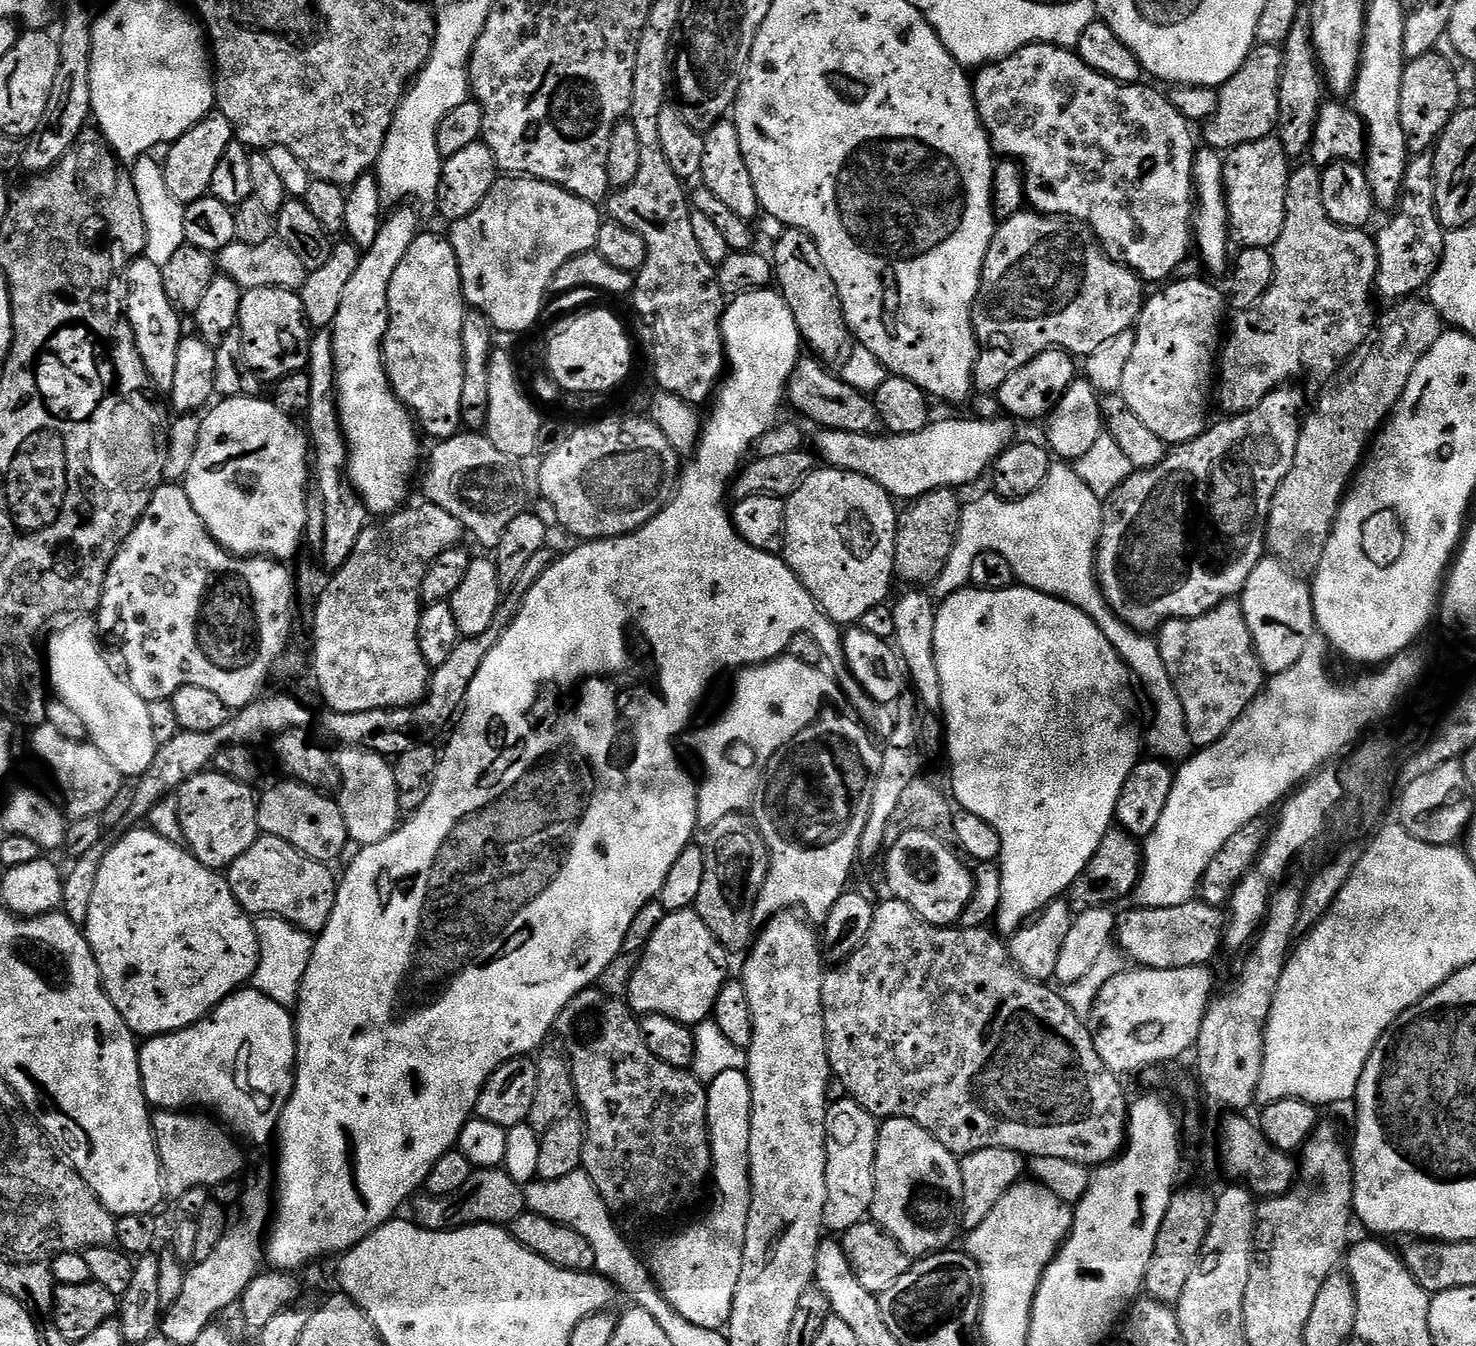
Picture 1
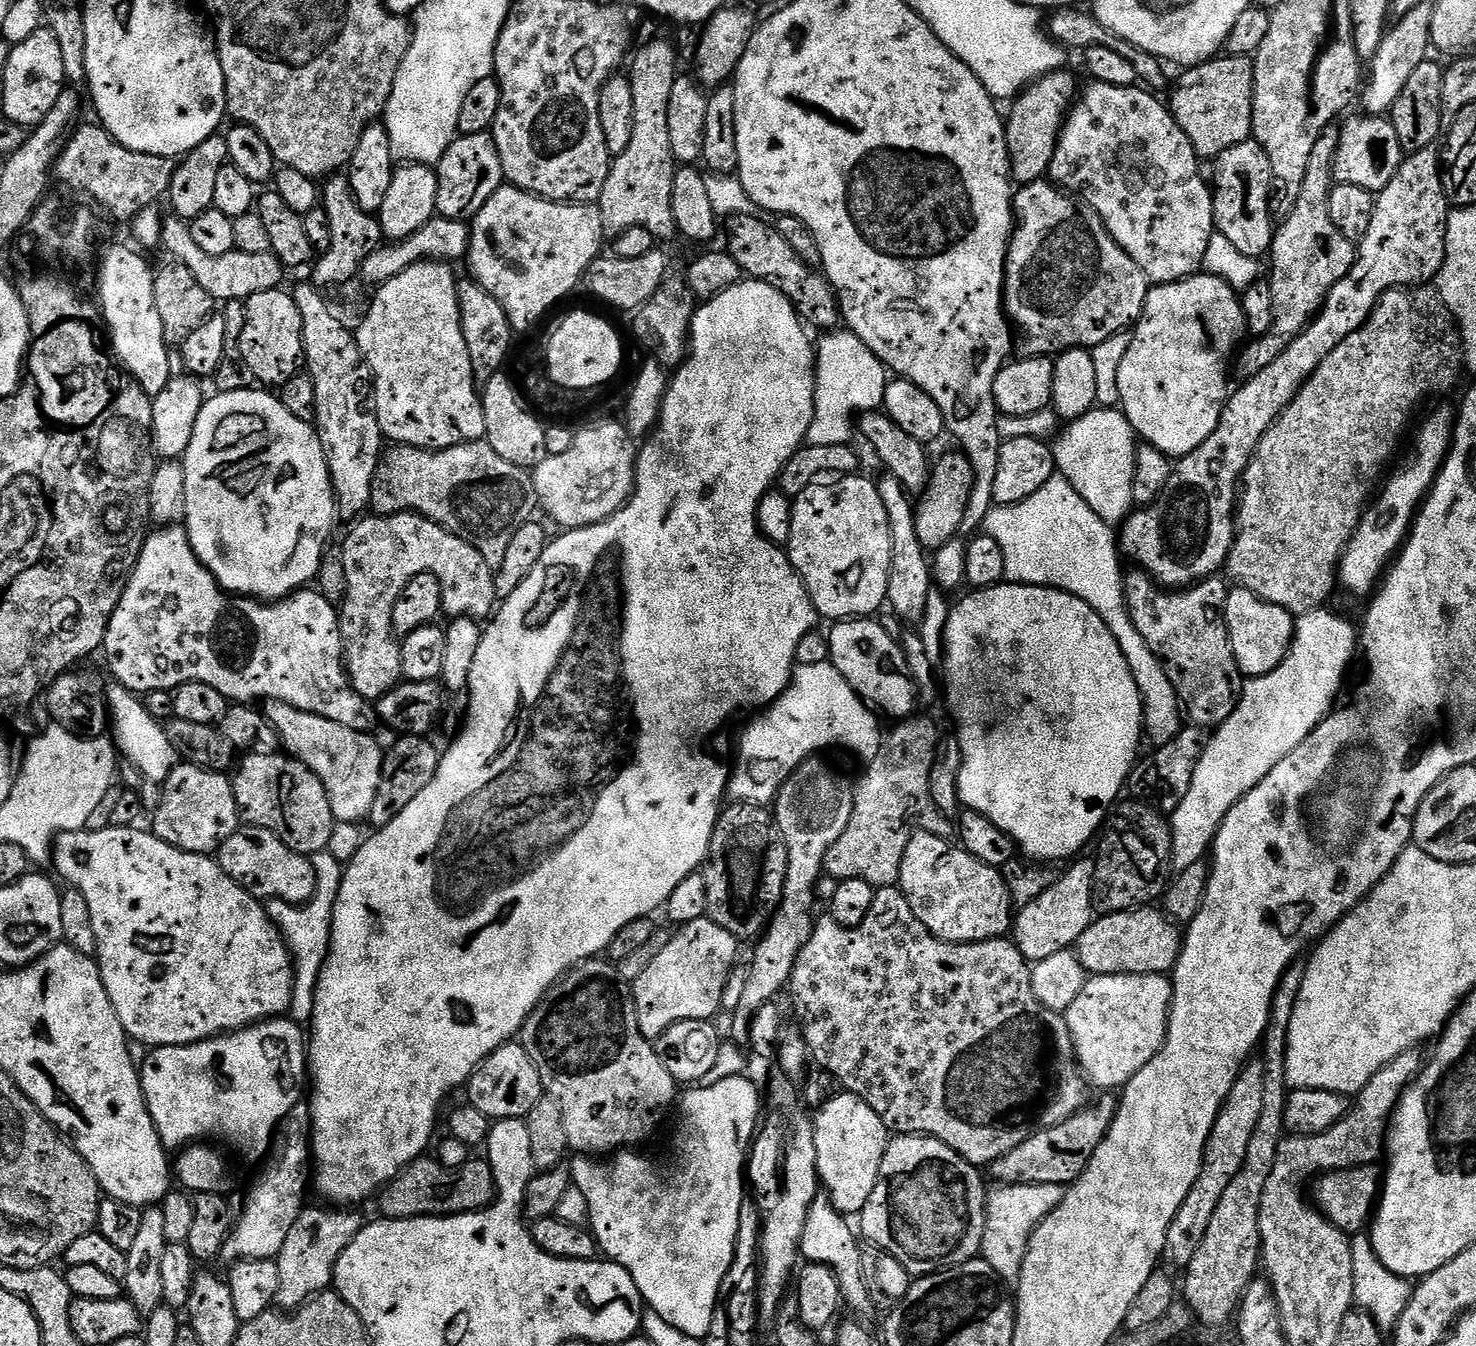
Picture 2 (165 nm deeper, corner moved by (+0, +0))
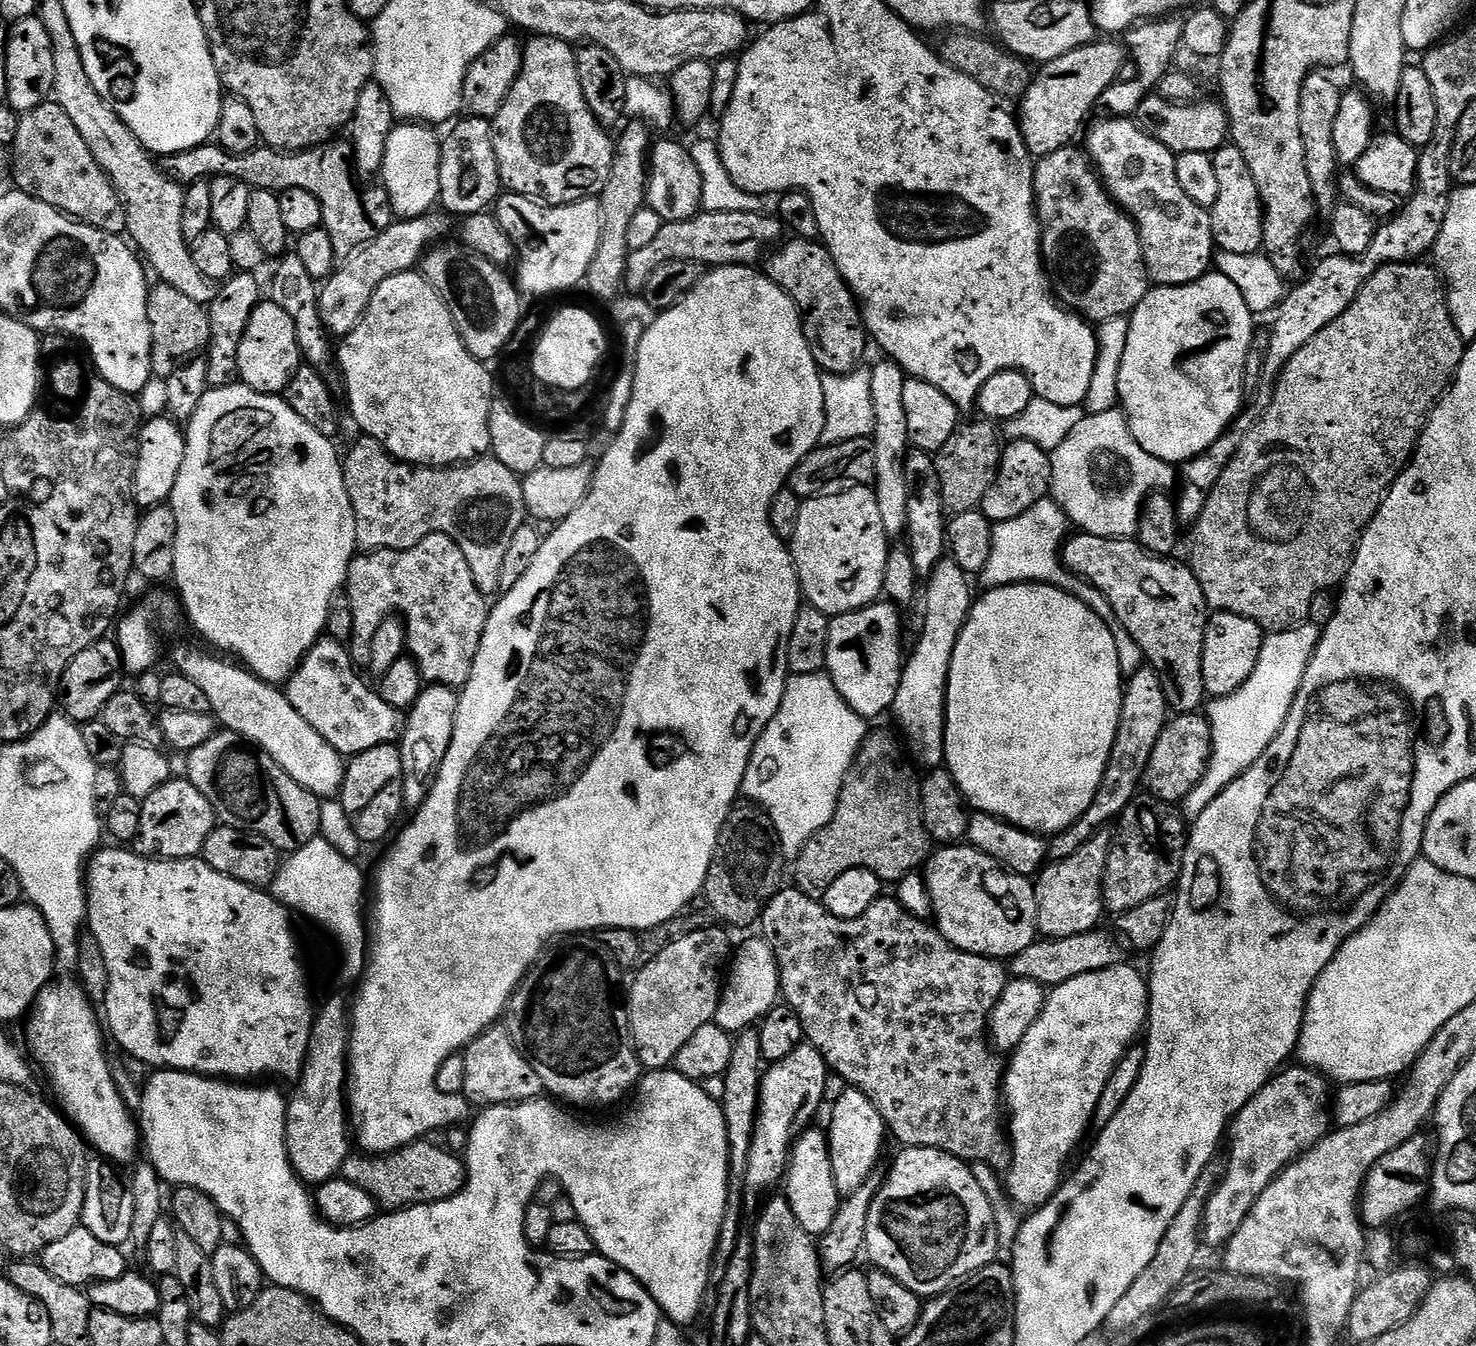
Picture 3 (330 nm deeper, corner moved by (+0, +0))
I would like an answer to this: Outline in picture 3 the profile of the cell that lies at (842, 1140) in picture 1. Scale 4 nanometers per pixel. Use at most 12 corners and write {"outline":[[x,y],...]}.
{"outline":[[866,1094],[831,1105],[826,1135],[841,1197],[873,1179],[882,1114]]}

